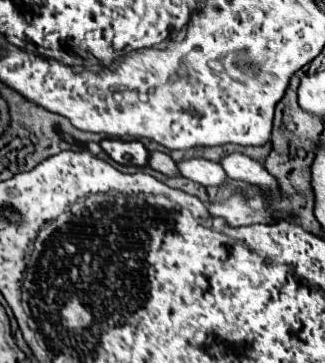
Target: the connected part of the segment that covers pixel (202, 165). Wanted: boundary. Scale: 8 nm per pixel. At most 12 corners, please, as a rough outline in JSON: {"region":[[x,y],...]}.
{"region":[[191,158],[177,164],[181,176],[203,186],[223,186],[217,162]]}

